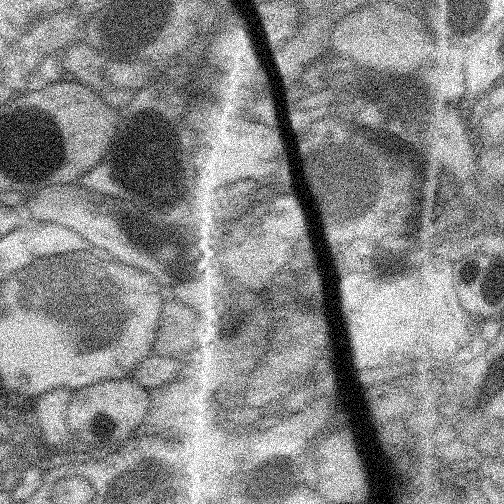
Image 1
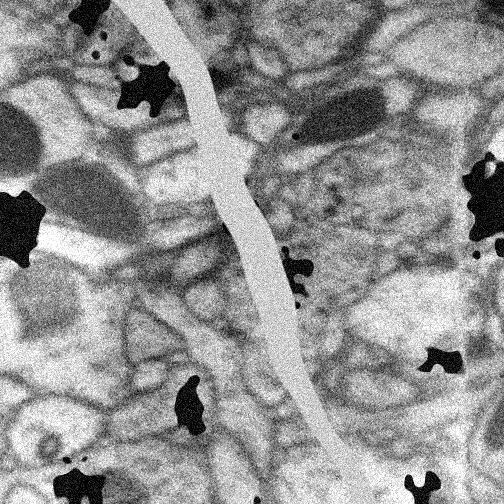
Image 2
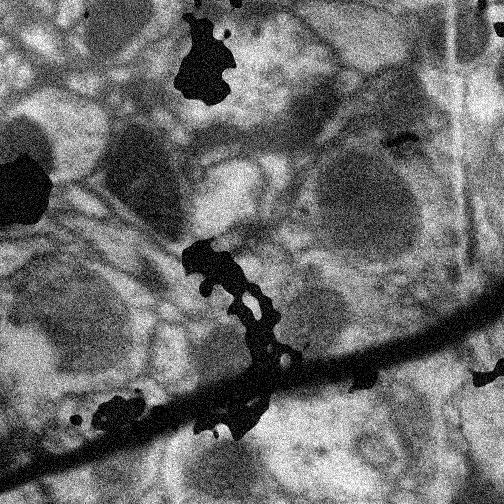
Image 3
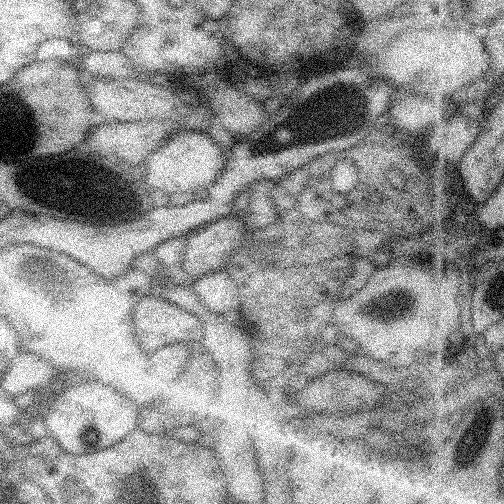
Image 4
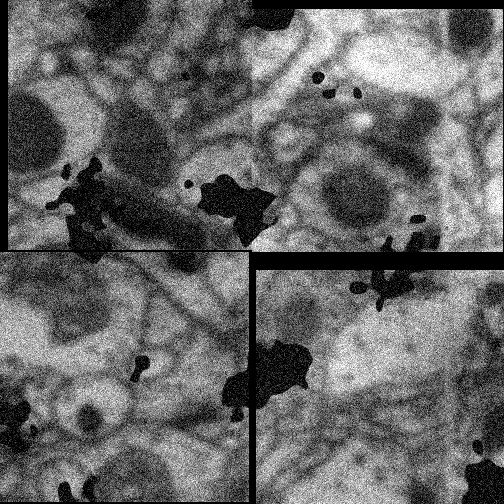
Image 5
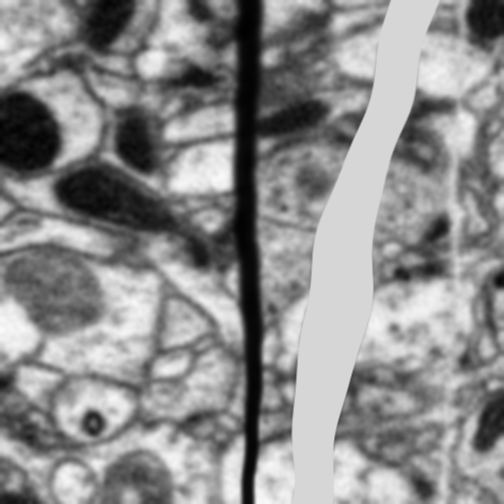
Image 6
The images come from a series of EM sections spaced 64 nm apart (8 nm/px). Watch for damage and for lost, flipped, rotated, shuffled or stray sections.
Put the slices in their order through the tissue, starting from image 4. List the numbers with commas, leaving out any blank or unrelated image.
4, 2, 6, 5, 1, 3

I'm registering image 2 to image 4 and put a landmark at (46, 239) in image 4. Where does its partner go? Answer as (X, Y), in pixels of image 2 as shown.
(50, 245)

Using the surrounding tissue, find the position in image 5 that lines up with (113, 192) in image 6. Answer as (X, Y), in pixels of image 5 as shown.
(115, 192)

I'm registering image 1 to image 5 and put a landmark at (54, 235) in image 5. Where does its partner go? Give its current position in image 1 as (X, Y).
(55, 244)

